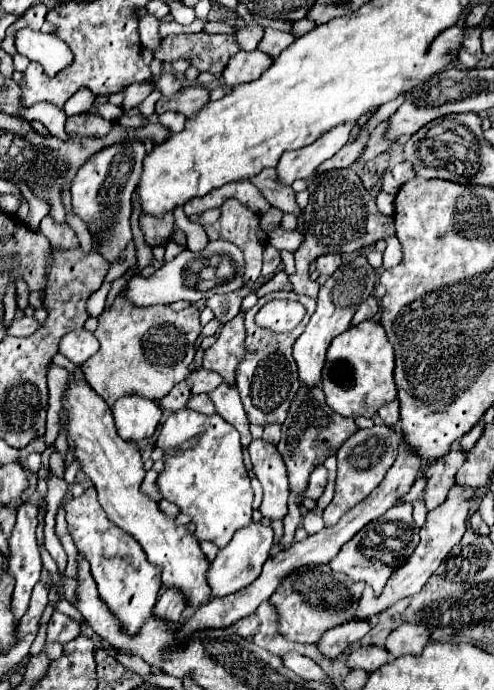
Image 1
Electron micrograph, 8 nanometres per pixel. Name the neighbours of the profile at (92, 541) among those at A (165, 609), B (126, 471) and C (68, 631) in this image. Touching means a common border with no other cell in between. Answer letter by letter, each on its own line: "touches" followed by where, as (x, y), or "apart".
A: touches (154, 606)
B: touches (127, 533)
C: apart

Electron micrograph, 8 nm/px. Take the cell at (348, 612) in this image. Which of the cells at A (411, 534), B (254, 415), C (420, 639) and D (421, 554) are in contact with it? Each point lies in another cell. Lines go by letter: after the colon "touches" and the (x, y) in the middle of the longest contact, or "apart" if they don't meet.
A: touches (345, 575)
B: apart
C: apart
D: touches (359, 601)

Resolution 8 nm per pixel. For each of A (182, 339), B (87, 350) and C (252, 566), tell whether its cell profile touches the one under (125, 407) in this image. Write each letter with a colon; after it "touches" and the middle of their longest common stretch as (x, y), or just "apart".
A: touches (134, 395)
B: apart
C: apart

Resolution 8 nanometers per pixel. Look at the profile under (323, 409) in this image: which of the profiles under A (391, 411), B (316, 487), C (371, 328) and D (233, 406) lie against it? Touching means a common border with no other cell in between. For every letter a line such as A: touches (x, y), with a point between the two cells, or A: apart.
A: apart
B: touches (309, 477)
C: touches (332, 406)
D: apart

